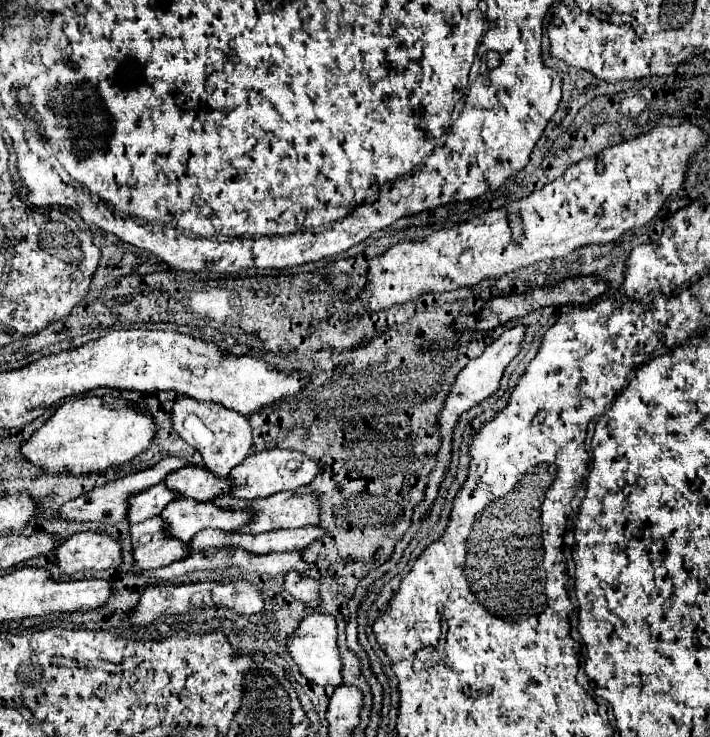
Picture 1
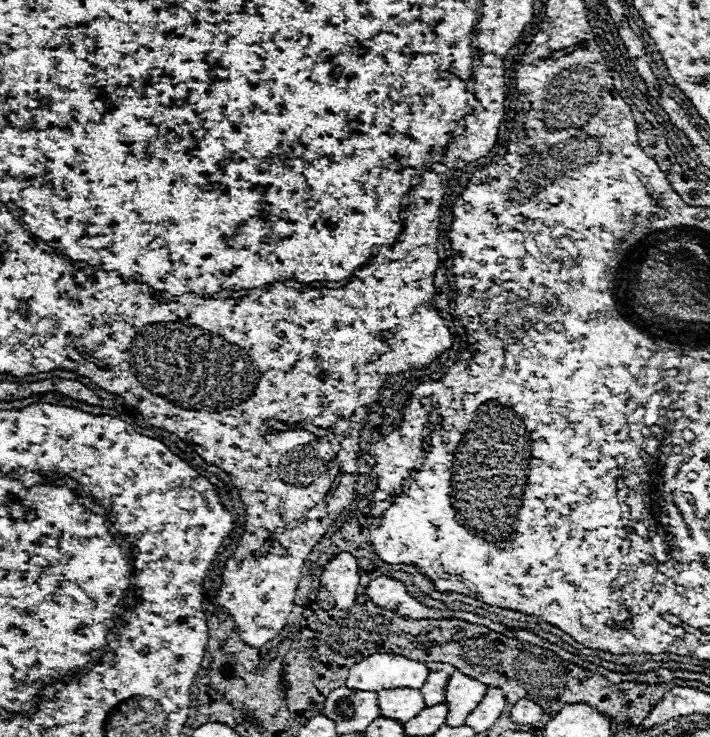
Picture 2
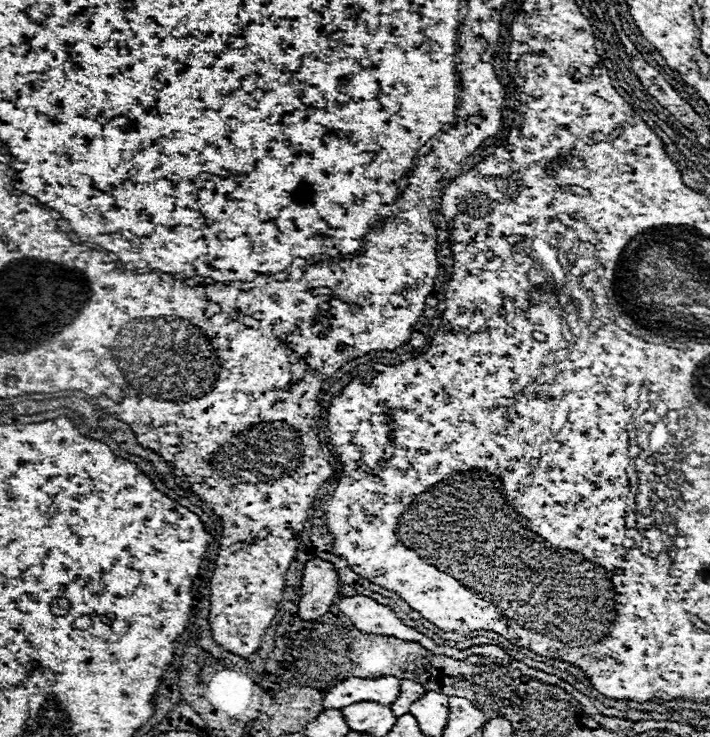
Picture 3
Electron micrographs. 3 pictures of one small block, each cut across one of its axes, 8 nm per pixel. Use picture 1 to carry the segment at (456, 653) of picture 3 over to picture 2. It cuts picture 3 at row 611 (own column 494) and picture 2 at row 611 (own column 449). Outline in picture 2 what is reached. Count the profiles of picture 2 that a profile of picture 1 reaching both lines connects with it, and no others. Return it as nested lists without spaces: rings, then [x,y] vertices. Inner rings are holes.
[[[380,576],[380,578],[372,578],[372,582],[366,588],[366,594],[378,604],[384,606],[400,616],[408,616],[408,618],[460,618],[466,622],[474,622],[480,626],[486,626],[494,632],[506,634],[506,636],[514,636],[514,632],[518,630],[510,630],[500,622],[492,622],[488,618],[482,618],[478,614],[472,612],[462,612],[462,610],[438,610],[438,608],[428,608],[424,604],[420,604],[400,580],[388,578],[388,576]]]

